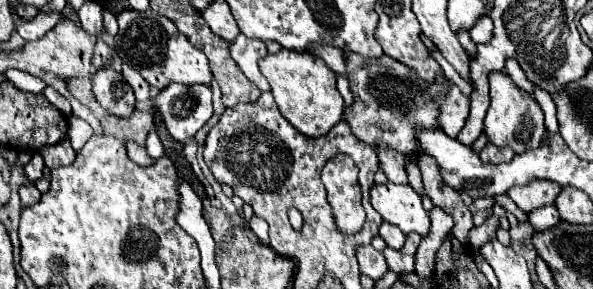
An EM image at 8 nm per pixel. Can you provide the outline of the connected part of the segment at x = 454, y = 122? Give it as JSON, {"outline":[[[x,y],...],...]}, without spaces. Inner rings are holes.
{"outline":[[[452,85],[450,93],[446,97],[440,97],[438,103],[442,109],[440,125],[444,133],[448,133],[450,137],[456,137],[460,129],[466,125],[466,119],[470,113],[470,99],[464,97],[456,85]]]}

